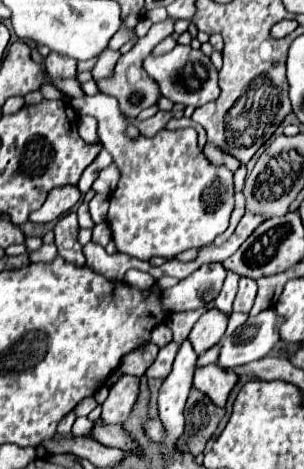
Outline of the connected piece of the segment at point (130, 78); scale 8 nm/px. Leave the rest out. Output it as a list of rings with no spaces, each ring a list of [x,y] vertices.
[[[166,19],[166,21],[162,21],[162,23],[152,25],[152,29],[148,31],[148,35],[146,35],[146,37],[140,37],[140,39],[134,43],[132,51],[128,51],[126,55],[122,55],[122,57],[118,59],[118,65],[116,65],[114,73],[112,73],[106,81],[98,81],[98,83],[96,83],[98,89],[100,89],[100,93],[118,99],[120,109],[122,109],[122,113],[124,113],[126,117],[138,117],[138,113],[140,113],[142,109],[152,107],[152,105],[158,105],[158,99],[160,99],[158,85],[146,75],[146,71],[142,69],[142,61],[144,61],[146,55],[152,53],[152,49],[154,49],[164,37],[168,37],[168,35],[174,33],[174,23],[176,23],[174,19]]]

